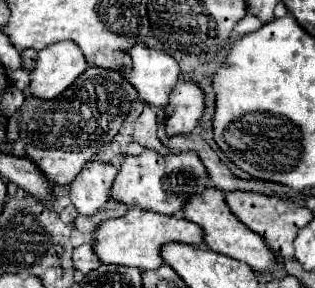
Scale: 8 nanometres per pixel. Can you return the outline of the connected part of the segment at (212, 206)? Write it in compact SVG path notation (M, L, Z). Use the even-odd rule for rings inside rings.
M209 188L207 192L203 192L201 196L193 196L185 208L183 208L183 216L195 224L199 224L205 232L205 242L211 250L229 256L233 260L241 260L245 264L249 264L255 272L271 272L275 270L279 264L283 264L281 256L275 256L273 250L269 250L267 242L253 230L249 230L241 220L237 220L237 216L229 210L227 202L225 202L225 194L217 188Z

